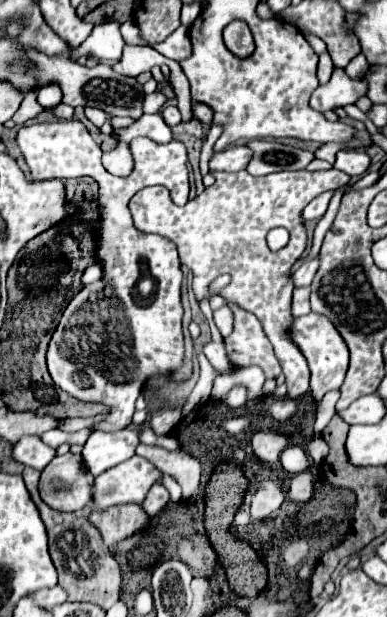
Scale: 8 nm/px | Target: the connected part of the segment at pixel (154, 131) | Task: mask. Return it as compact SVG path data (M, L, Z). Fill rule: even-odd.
M142 115L142 119L134 121L130 127L114 129L114 137L126 143L130 143L134 137L150 137L152 141L168 143L172 139L172 133L160 115Z

